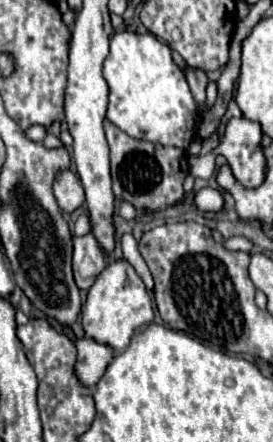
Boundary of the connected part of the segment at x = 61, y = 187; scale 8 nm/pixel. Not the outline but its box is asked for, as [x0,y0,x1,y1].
[54,169,84,211]

